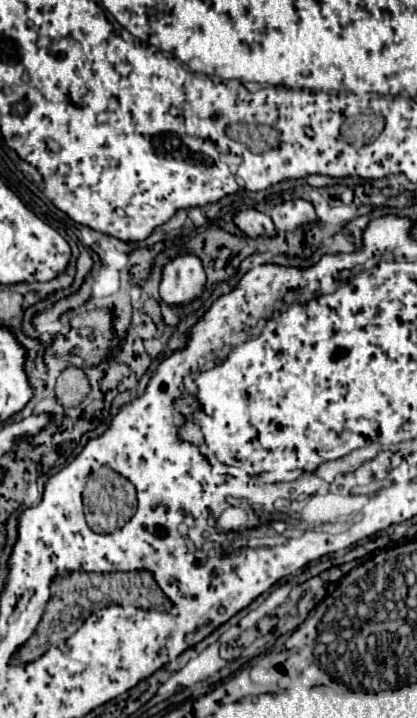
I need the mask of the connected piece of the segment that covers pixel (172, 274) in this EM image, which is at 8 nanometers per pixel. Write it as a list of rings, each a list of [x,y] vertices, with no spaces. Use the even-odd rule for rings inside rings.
[[[192,254],[178,256],[164,266],[160,296],[168,306],[182,308],[202,296],[206,286],[206,274],[200,260]]]

